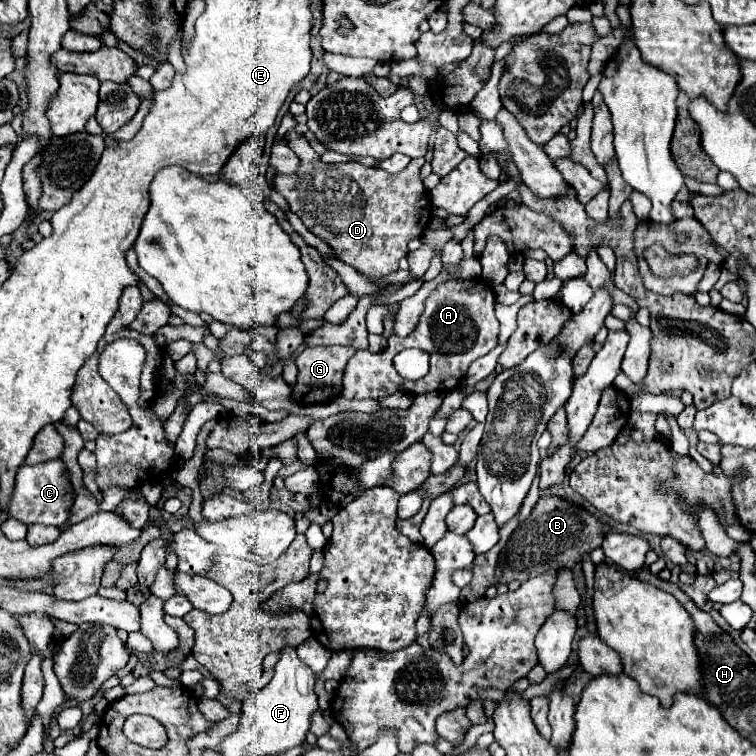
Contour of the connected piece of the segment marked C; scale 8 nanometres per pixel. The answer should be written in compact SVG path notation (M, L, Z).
M62 458L28 466L24 464L16 474L16 490L12 494L10 516L24 524L52 524L58 528L70 526L70 512L76 500L76 490L70 480L68 466Z

